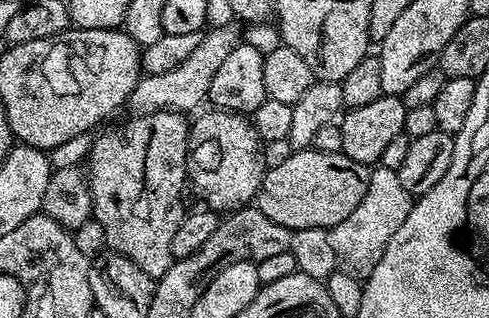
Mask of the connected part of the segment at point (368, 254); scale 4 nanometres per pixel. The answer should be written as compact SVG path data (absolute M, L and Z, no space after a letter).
M375 166L370 173L368 193L364 193L360 205L356 205L356 209L352 209L352 213L344 217L340 225L329 228L331 245L338 262L337 270L365 281L372 269L380 265L380 257L384 257L388 241L392 241L396 229L404 225L404 217L408 217L414 208L414 200L415 196L410 195L404 185L400 185L397 171Z

